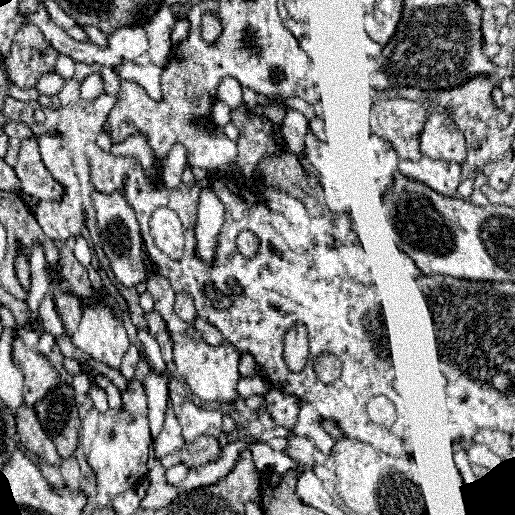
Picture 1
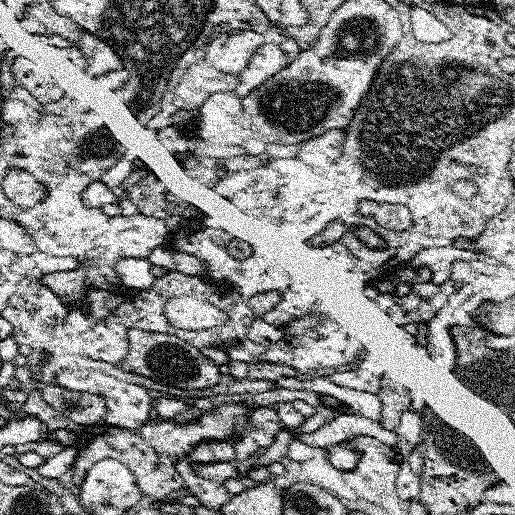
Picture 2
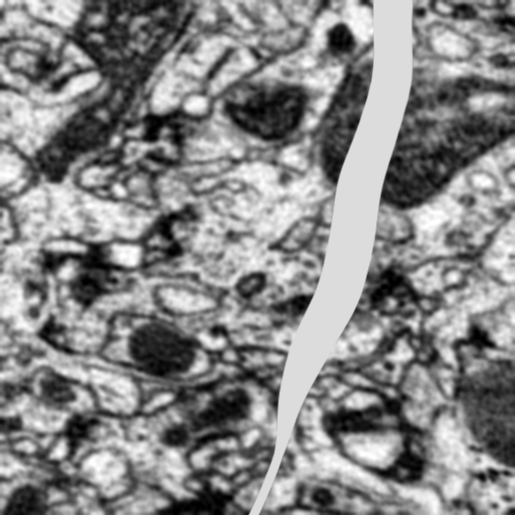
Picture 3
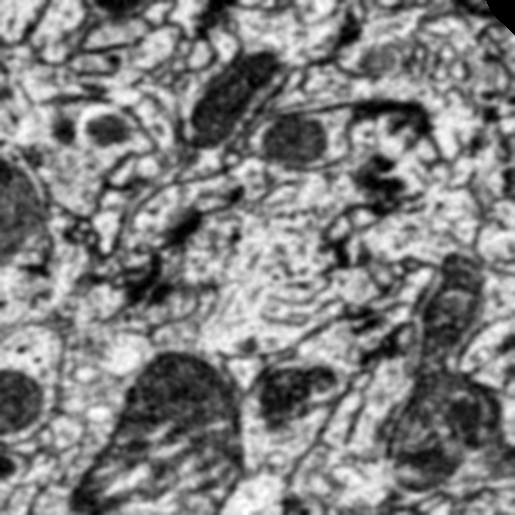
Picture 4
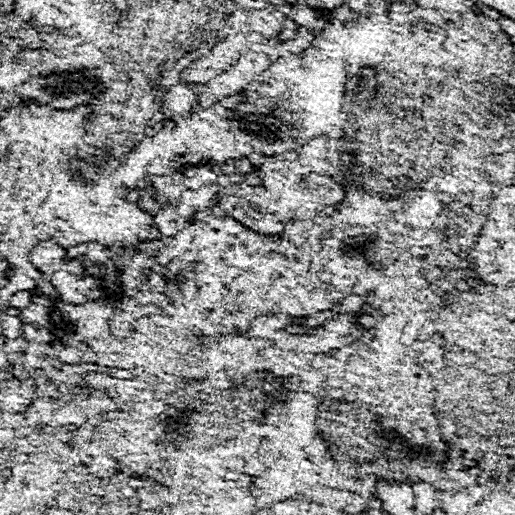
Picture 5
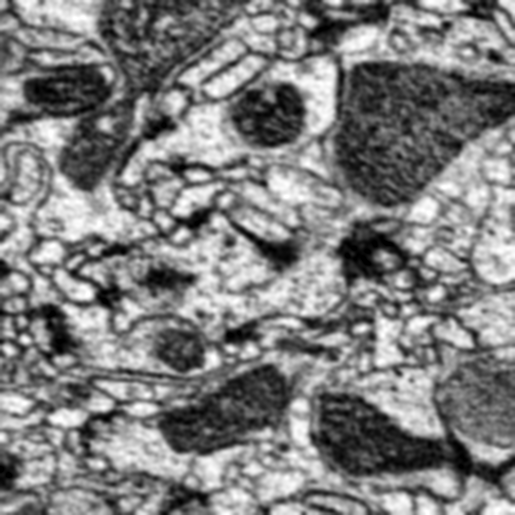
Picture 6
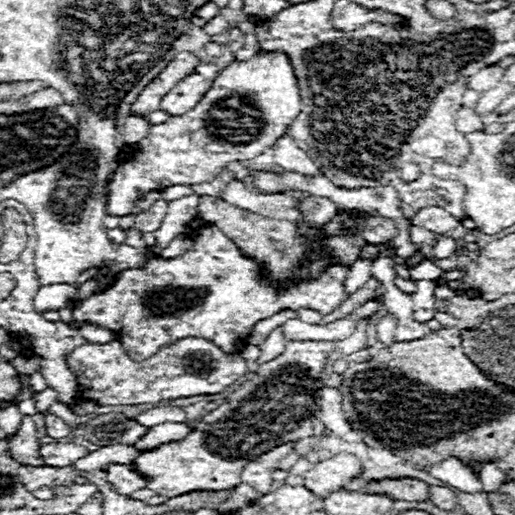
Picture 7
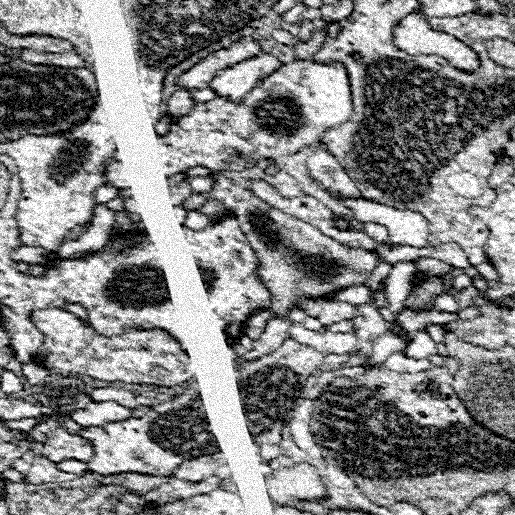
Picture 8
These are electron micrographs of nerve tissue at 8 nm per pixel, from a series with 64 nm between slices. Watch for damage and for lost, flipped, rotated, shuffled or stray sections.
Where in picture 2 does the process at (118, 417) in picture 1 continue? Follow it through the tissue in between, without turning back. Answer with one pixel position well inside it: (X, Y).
(375, 480)

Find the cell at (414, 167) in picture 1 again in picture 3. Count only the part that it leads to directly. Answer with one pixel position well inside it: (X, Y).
(243, 62)

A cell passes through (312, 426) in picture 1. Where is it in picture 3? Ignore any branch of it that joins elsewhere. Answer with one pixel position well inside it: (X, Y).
(428, 281)

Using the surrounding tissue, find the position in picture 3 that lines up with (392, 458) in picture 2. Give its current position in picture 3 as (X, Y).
(432, 454)

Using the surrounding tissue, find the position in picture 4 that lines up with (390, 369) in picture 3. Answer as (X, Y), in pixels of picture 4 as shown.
(109, 202)

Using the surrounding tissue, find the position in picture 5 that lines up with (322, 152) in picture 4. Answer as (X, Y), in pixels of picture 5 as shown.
(158, 331)

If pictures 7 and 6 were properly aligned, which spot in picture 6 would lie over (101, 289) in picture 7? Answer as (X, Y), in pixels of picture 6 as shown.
(98, 253)

